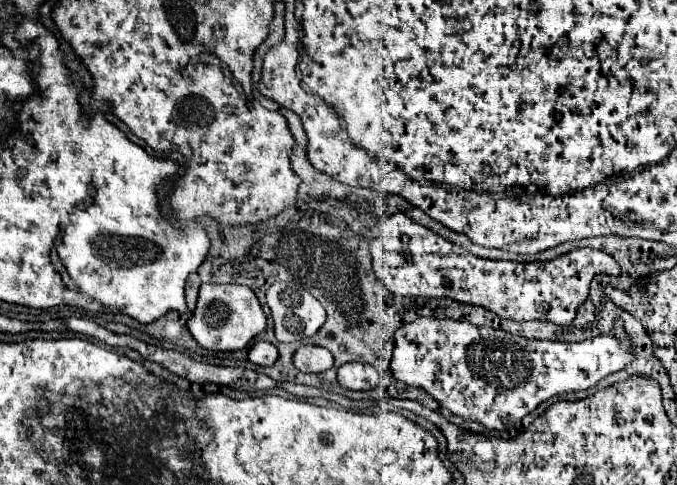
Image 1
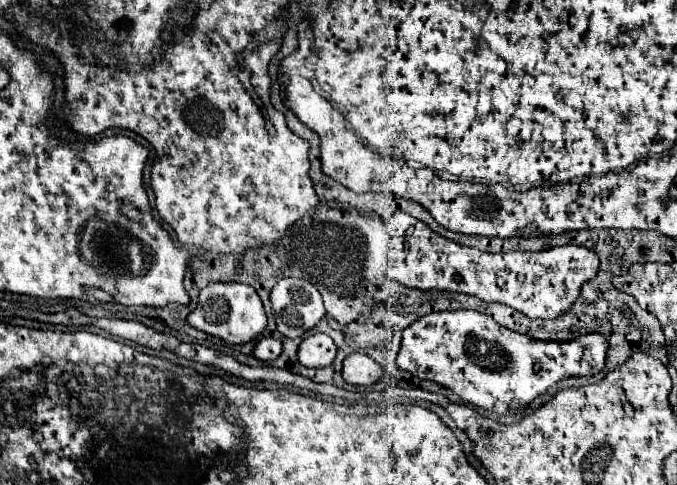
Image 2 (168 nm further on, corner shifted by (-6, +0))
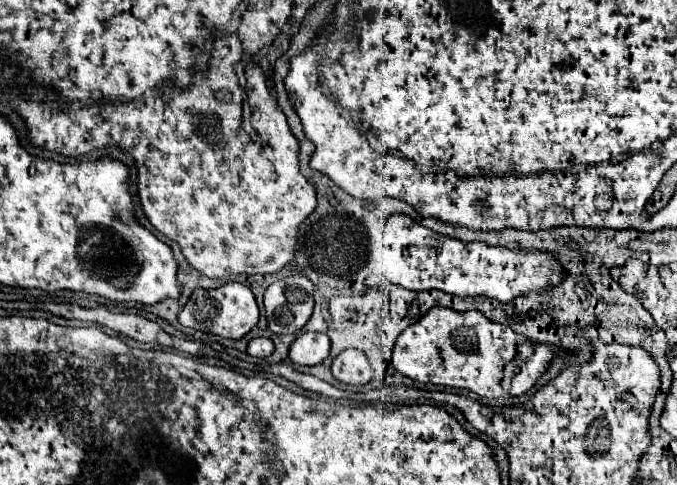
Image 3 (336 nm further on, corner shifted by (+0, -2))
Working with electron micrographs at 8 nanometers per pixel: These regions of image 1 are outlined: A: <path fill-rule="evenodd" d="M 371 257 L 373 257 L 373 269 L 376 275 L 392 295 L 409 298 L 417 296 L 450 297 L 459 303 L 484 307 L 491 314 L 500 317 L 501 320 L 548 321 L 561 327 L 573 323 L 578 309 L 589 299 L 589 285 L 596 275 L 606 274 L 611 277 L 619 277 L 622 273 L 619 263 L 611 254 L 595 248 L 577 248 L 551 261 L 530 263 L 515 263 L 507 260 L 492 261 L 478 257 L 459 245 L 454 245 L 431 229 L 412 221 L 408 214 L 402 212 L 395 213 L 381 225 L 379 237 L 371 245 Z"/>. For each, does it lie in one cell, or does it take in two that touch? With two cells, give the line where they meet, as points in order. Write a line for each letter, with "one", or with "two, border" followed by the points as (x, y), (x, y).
A: one

